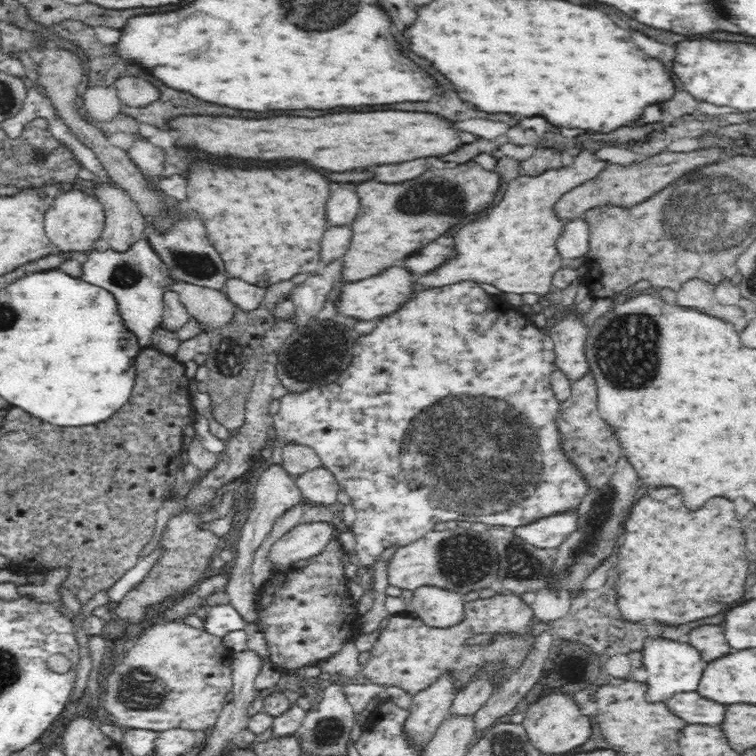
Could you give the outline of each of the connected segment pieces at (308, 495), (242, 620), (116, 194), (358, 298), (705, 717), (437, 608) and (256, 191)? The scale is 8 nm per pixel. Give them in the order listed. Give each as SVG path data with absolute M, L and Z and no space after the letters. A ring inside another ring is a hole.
M325 469L310 470L294 478L296 488L310 505L322 505L332 508L337 504L336 494L341 490L338 482Z
M228 602L211 605L204 626L209 633L221 637L231 630L244 629L247 623L246 617Z
M96 183L94 192L105 212L101 238L112 250L126 254L136 242L146 237L147 224L130 197L115 183Z
M394 266L394 268L388 268L386 272L381 272L380 276L360 280L360 283L345 287L337 301L338 309L344 316L352 316L352 318L364 320L364 322L374 322L374 320L380 320L380 318L386 318L386 316L398 312L400 306L406 304L416 290L418 290L418 284L416 284L414 272L408 268Z
M696 692L674 696L674 700L668 700L666 704L670 704L670 710L682 720L686 720L688 724L720 726L724 724L724 718L726 718L726 706L706 700Z
M424 586L413 591L415 616L428 628L446 630L466 620L466 602L462 595Z
M202 164L188 178L188 196L206 226L210 244L220 252L230 278L266 290L290 281L296 274L314 275L326 265L320 242L330 228L326 214L330 182L322 174L304 168L218 170ZM216 180L224 180L224 184L216 186L220 184ZM220 192L224 192L222 196L232 194L236 198L216 198Z

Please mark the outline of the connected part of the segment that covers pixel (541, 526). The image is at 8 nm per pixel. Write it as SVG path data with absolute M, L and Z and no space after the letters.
M578 508L545 516L532 524L516 528L516 533L541 549L556 549L580 530Z

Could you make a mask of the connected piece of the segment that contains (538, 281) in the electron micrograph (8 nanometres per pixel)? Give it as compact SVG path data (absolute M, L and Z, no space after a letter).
M586 148L576 156L576 162L572 166L564 168L550 169L538 176L518 176L510 182L504 200L492 208L488 214L484 214L480 220L468 224L464 230L458 232L458 250L460 258L448 264L444 270L434 272L426 276L420 284L426 286L446 286L446 284L456 284L464 280L478 280L478 282L492 282L498 290L504 293L523 295L526 293L544 296L554 290L554 274L562 268L566 268L566 257L558 250L558 240L562 238L568 220L558 217L556 212L557 202L572 188L576 188L600 174L608 166L608 160L602 160L596 150Z

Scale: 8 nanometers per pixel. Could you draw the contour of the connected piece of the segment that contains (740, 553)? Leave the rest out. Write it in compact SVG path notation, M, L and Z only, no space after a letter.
M674 488L652 490L642 498L624 532L624 544L618 558L618 606L622 616L630 622L656 622L664 626L684 626L702 618L712 618L720 612L730 612L742 604L744 586L748 578L746 560L746 536L744 528L734 514L734 506L728 500L710 500L702 512L688 512L682 506L682 496Z

